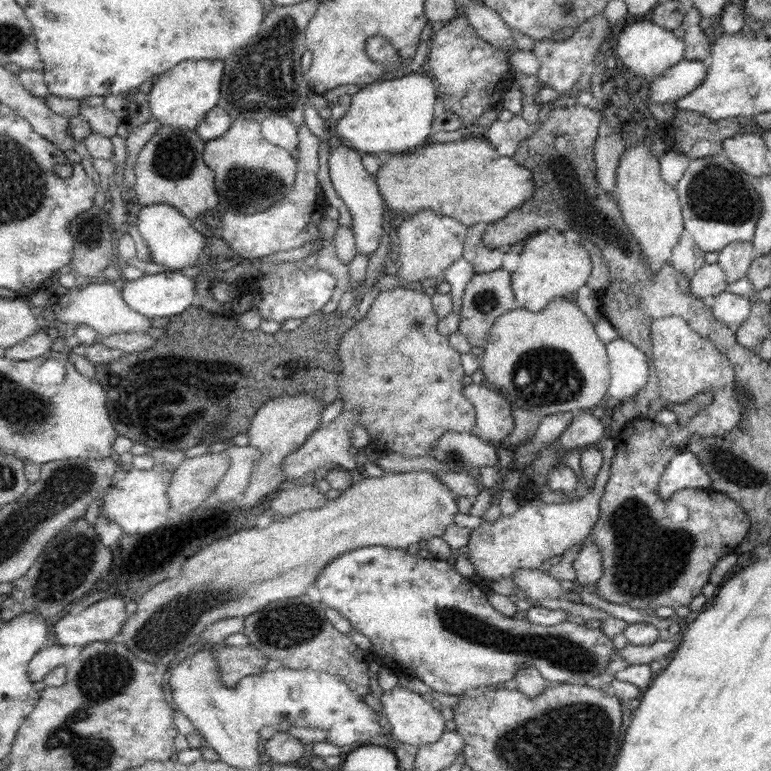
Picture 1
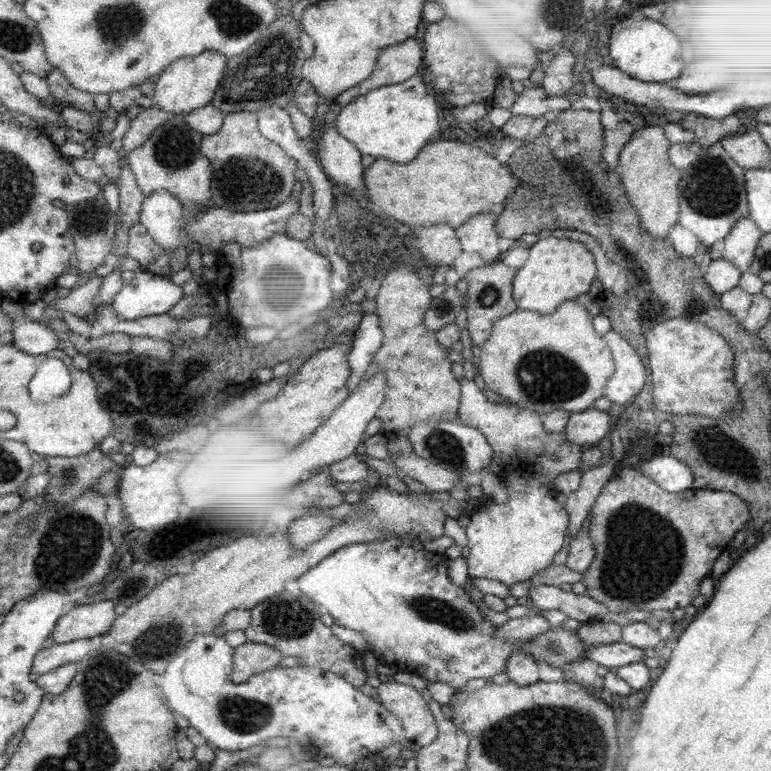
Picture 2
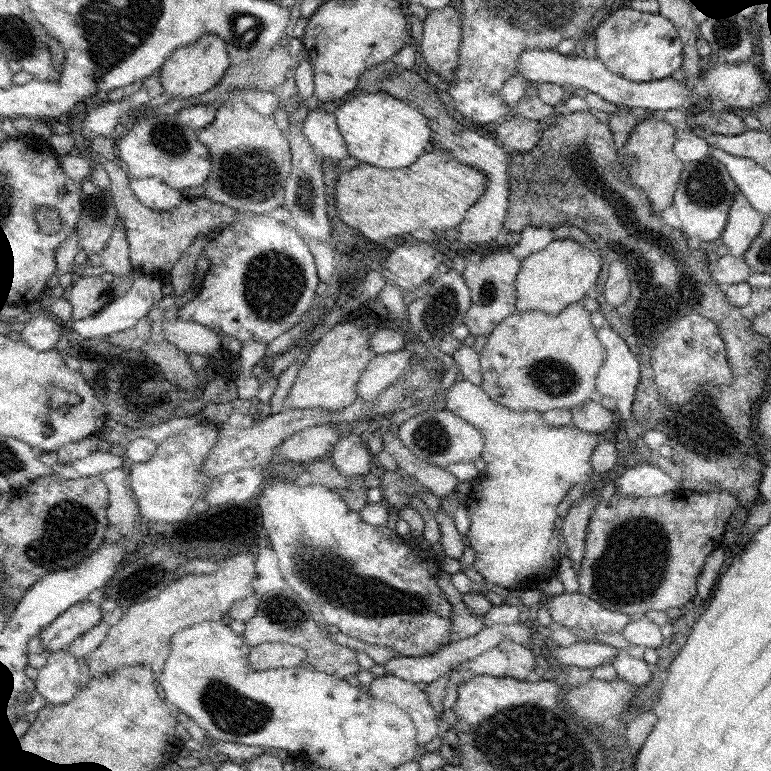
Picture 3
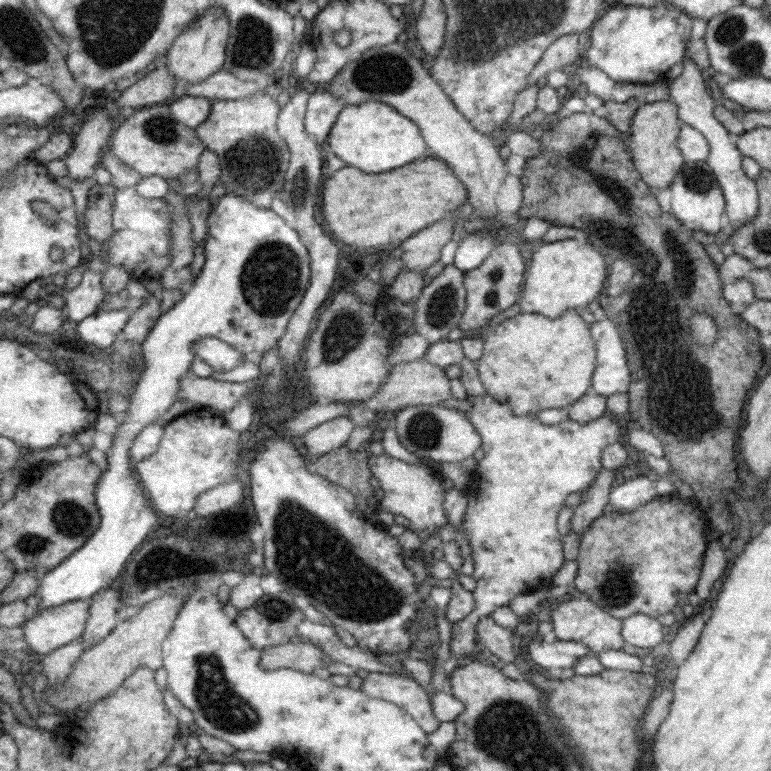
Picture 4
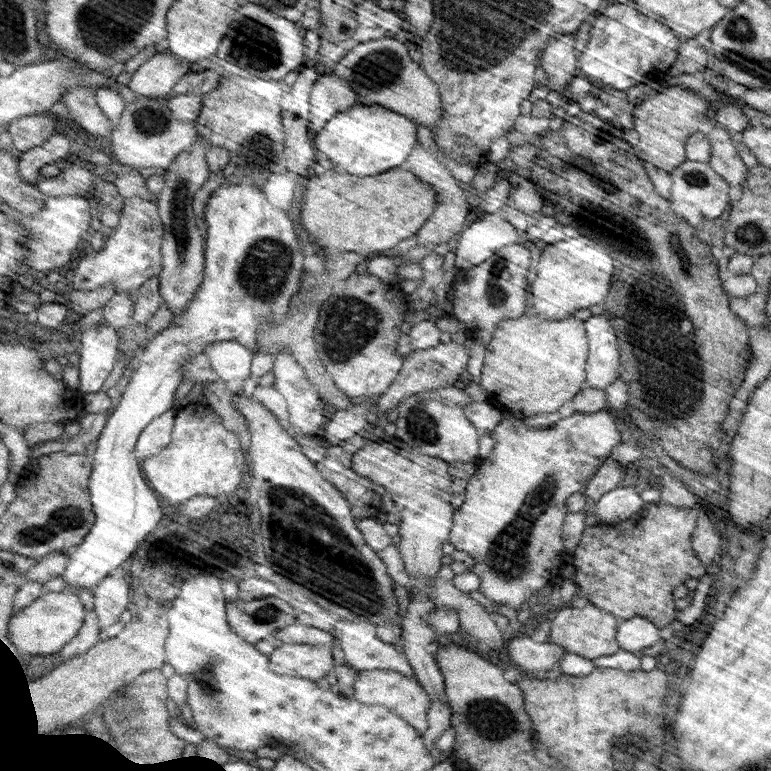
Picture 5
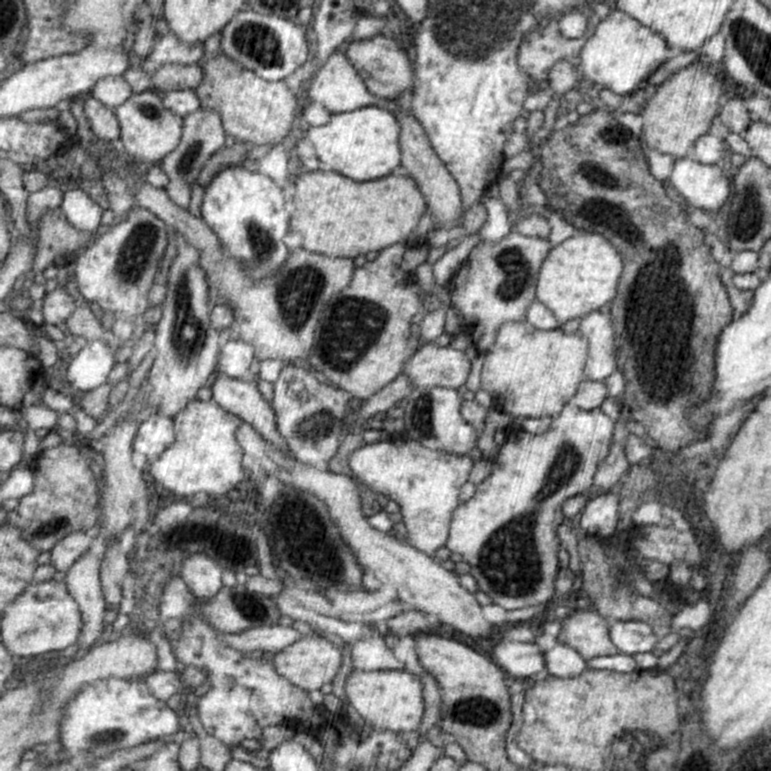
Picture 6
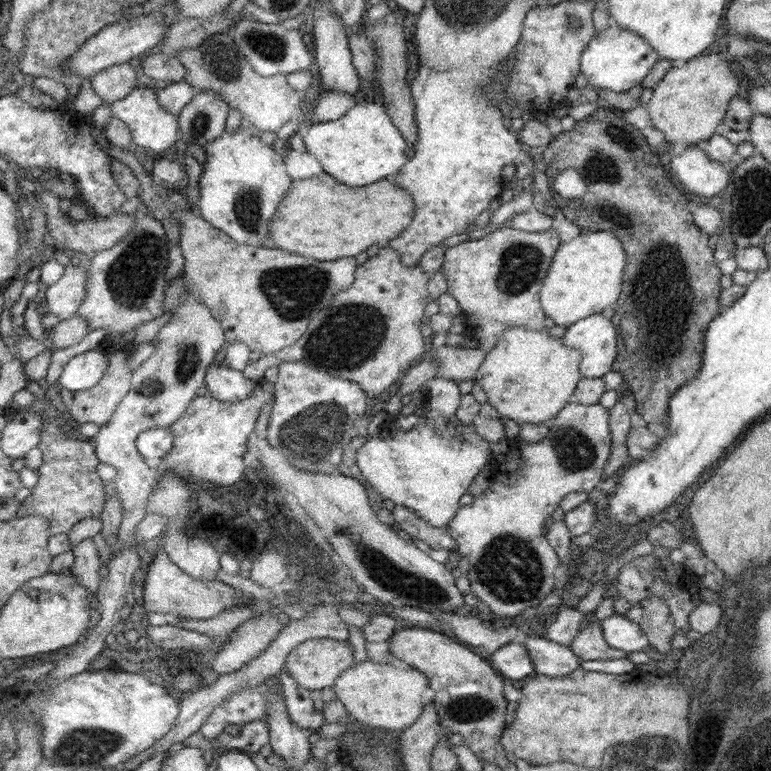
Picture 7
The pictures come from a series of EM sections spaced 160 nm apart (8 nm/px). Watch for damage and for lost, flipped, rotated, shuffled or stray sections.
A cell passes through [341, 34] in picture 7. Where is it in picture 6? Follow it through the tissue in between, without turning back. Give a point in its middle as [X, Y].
[339, 85]

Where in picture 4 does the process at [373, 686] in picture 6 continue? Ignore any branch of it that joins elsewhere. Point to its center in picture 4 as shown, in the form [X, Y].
[417, 700]

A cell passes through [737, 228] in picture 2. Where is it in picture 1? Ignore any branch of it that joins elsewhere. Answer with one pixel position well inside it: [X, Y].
[735, 259]

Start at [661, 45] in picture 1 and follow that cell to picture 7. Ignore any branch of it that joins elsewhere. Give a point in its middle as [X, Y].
[615, 60]

